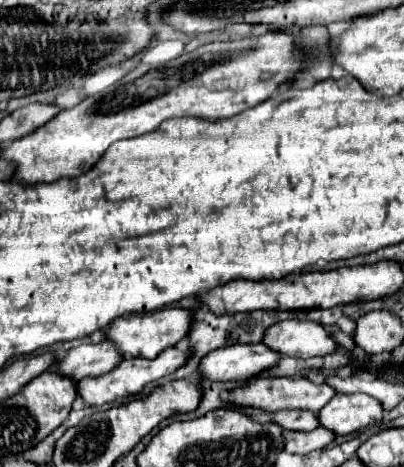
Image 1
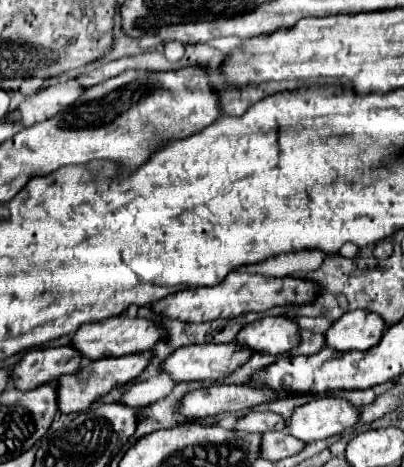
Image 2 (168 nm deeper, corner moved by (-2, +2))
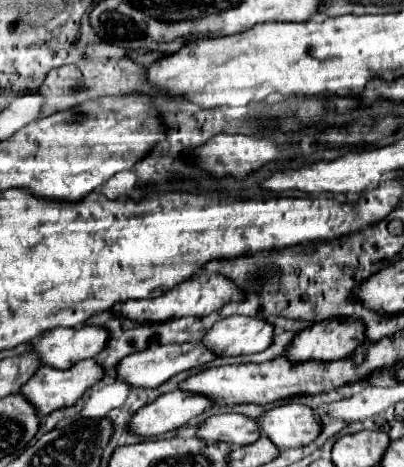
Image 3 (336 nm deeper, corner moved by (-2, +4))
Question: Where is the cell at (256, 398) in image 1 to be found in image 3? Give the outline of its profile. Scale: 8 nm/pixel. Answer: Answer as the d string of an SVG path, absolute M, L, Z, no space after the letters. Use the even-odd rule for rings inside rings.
M173 390L143 406L131 420L131 432L139 436L159 436L187 424L211 406L215 406L215 402L203 394Z

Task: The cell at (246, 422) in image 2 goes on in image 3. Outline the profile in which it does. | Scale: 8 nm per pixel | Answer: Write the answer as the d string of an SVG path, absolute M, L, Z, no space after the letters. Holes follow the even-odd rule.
M217 414L199 426L199 438L205 442L229 442L231 450L253 444L261 438L261 428L255 418L243 414Z

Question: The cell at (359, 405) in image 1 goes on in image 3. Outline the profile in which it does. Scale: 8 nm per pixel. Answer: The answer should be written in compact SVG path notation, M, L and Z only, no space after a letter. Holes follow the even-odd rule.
M281 404L259 418L261 430L277 448L299 448L313 442L321 430L321 418L305 404Z

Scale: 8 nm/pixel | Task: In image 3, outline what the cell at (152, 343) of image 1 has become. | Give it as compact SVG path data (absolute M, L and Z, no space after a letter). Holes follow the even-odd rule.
M79 326L79 328L55 328L43 338L39 338L33 346L39 352L41 362L67 370L79 360L93 358L103 348L107 348L111 340L109 330L103 326Z

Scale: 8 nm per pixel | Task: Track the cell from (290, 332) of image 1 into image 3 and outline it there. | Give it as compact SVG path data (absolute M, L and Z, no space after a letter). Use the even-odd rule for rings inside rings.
M231 316L219 320L203 338L203 346L219 356L263 352L273 344L273 326L261 318Z

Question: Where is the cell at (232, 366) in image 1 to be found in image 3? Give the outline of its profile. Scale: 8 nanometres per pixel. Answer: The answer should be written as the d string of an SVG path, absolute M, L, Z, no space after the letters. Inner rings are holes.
M183 342L183 344L167 344L167 346L149 346L147 350L141 350L137 354L127 356L125 360L121 360L117 372L119 378L129 382L131 386L141 386L141 388L155 388L161 386L163 382L167 382L167 378L191 370L191 368L199 368L203 364L209 364L217 358L217 354L209 348L203 348L199 342Z

